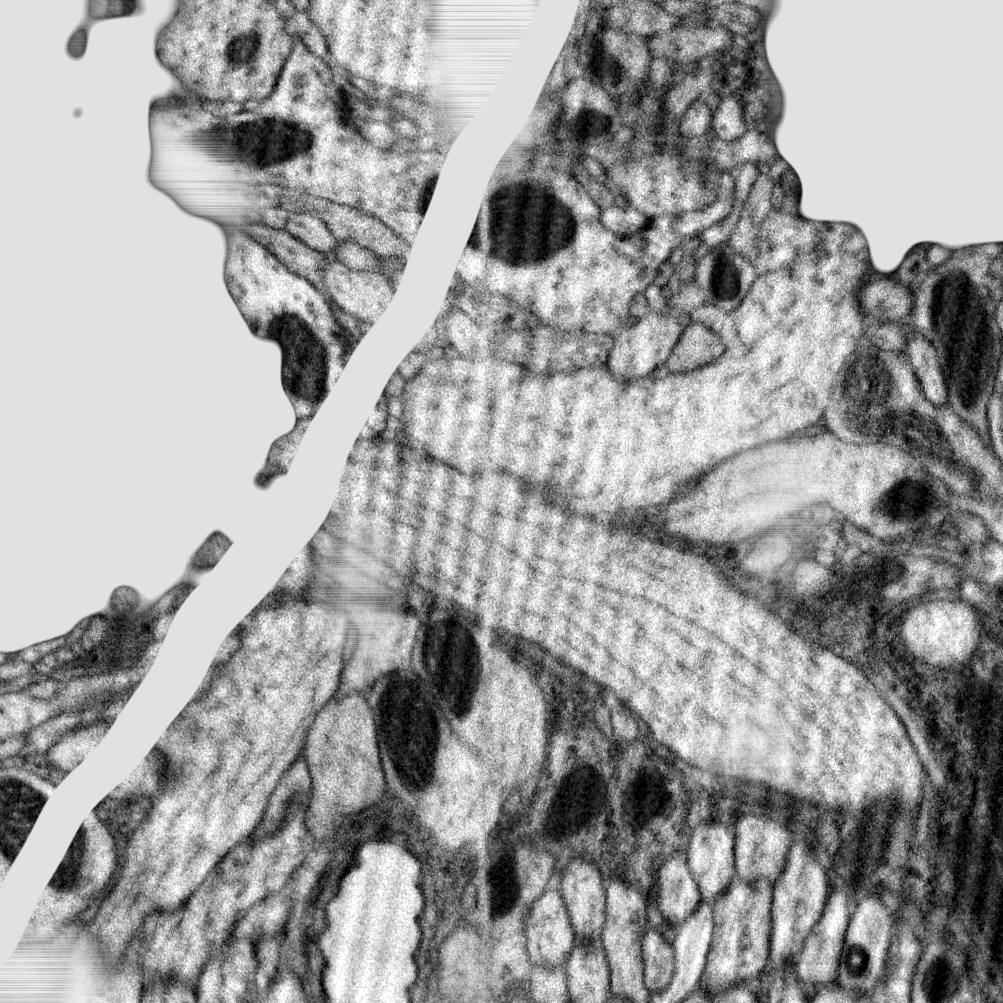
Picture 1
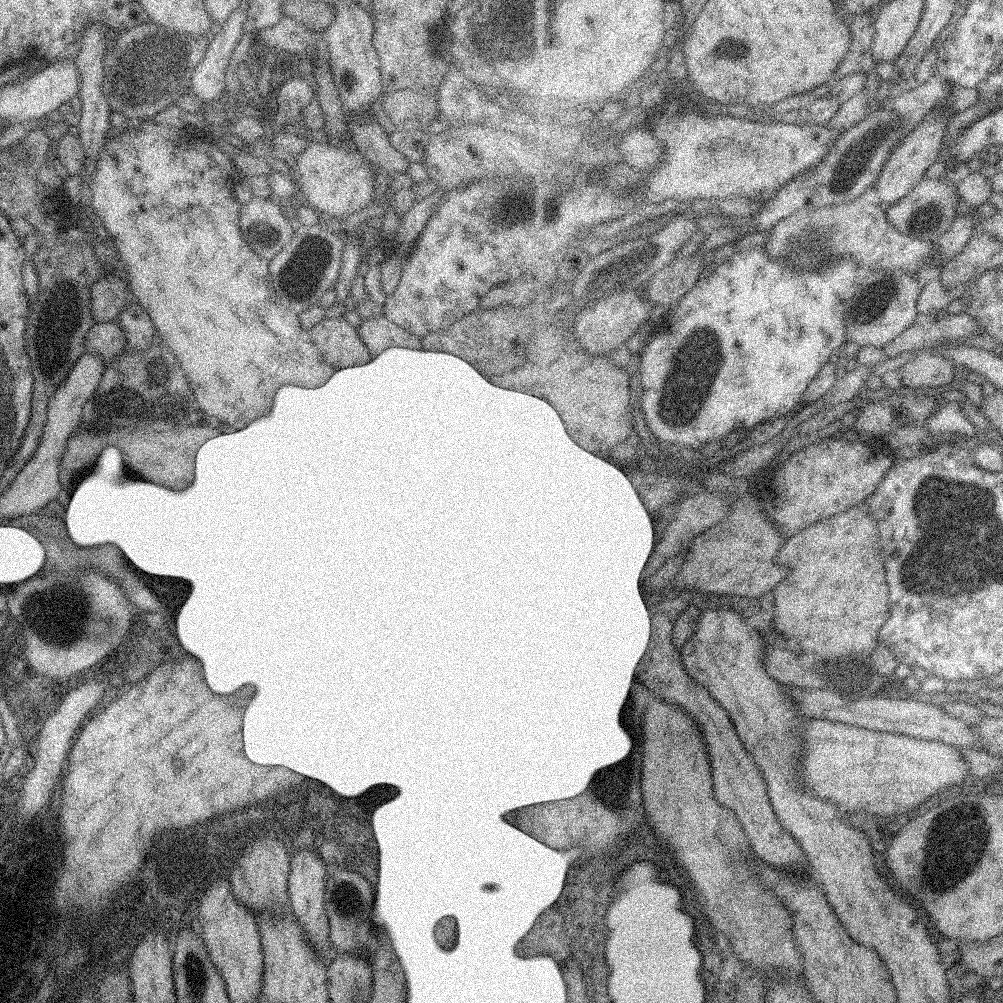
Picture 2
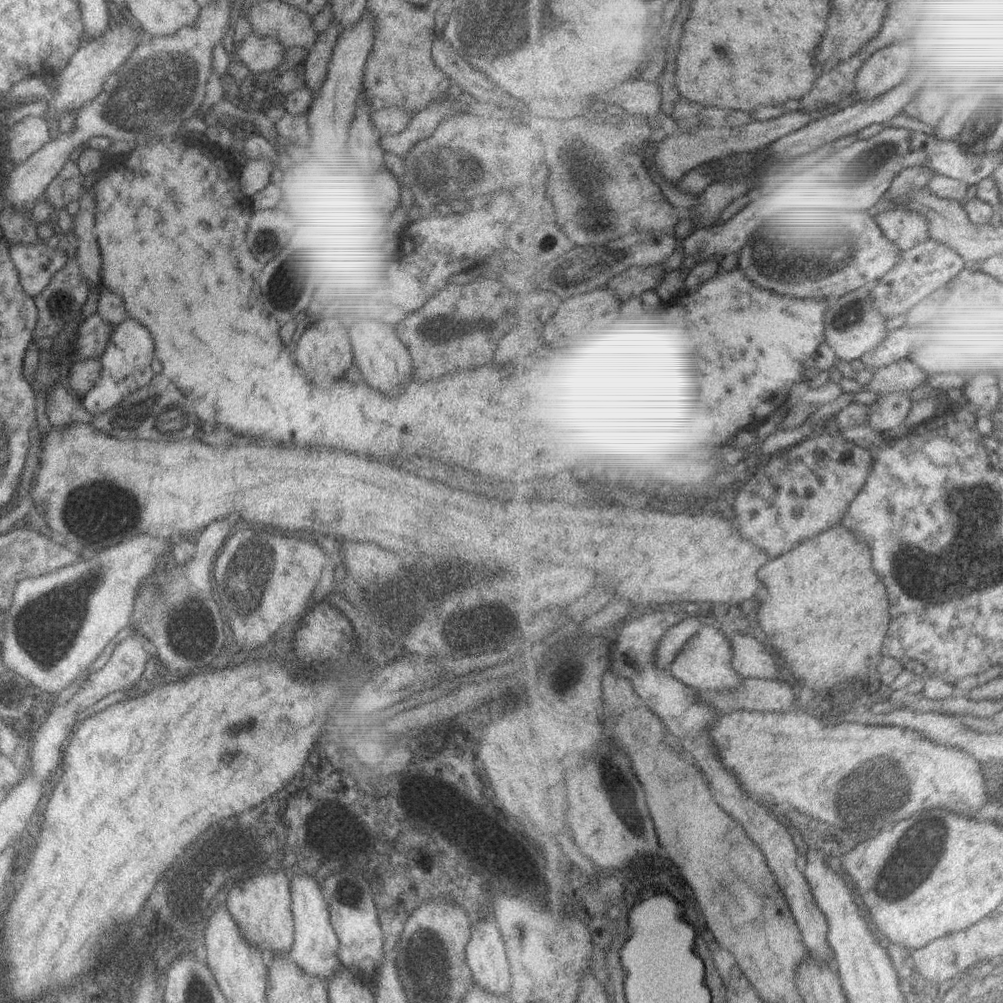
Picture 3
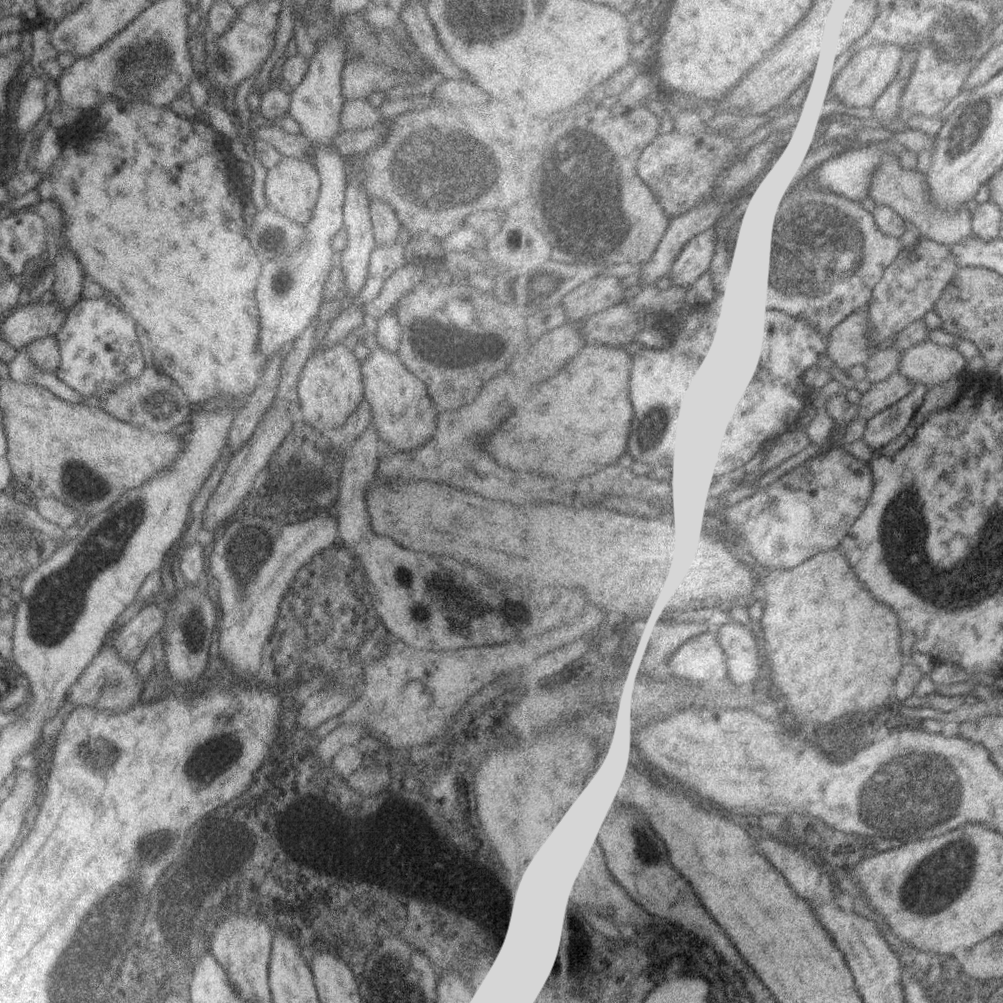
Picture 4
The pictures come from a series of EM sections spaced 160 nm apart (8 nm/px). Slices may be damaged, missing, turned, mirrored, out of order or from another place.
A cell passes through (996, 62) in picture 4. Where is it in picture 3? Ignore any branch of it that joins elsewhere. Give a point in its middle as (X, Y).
(963, 109)

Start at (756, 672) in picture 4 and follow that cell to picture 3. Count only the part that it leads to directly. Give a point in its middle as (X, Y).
(752, 660)

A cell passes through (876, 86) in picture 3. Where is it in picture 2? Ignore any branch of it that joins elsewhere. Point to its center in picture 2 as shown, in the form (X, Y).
(896, 23)

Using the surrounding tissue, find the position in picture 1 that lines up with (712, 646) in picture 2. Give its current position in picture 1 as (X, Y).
(318, 663)

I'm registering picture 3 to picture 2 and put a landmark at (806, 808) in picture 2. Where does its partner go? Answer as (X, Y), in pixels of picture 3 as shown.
(795, 804)

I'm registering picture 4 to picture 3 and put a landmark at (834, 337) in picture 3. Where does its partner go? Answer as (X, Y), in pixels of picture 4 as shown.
(855, 345)

